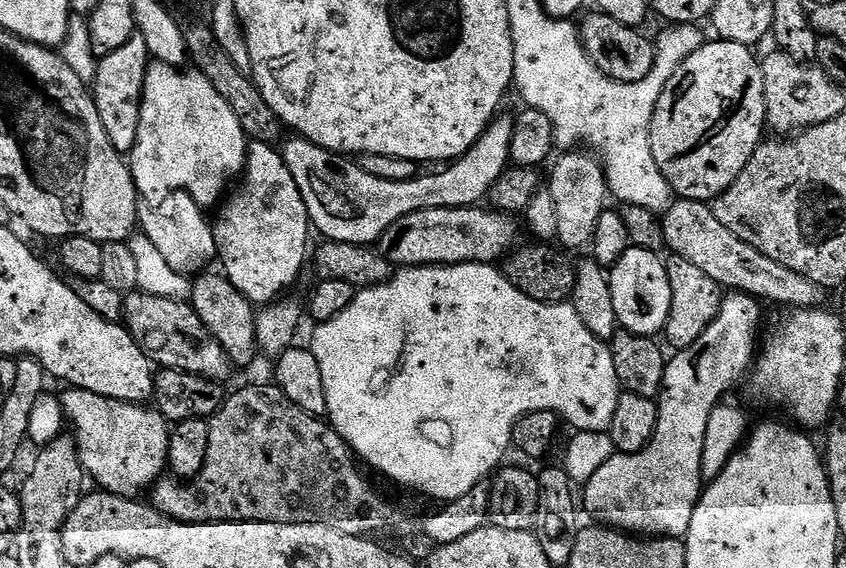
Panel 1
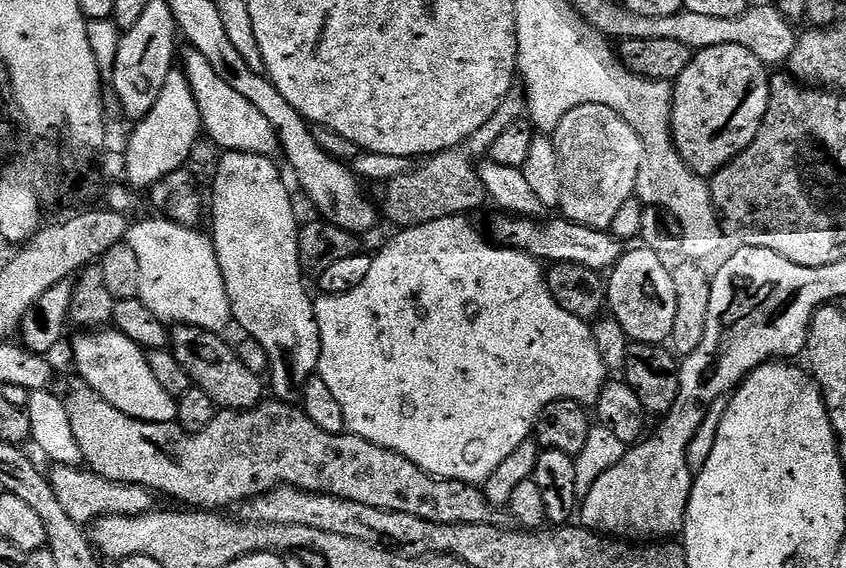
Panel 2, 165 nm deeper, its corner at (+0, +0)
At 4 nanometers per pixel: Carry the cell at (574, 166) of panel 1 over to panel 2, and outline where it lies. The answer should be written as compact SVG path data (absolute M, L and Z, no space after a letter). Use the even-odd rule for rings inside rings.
M601 104L582 105L570 110L558 122L556 131L551 133L551 137L556 144L562 174L562 198L559 211L562 213L563 219L573 220L582 226L591 228L611 229L618 209L625 202L633 199L636 191L636 178L640 162L644 157L642 138L634 130L634 126L630 126L630 122L626 122L626 118L622 114L610 110L610 106Z

